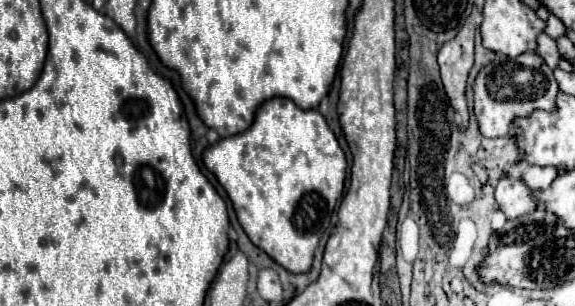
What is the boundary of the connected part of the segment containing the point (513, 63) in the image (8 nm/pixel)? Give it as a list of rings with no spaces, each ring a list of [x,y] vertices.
[[[525,52],[517,58],[507,58],[499,54],[493,62],[489,62],[477,76],[473,84],[475,92],[475,116],[479,120],[479,130],[483,136],[497,138],[511,134],[513,120],[531,116],[535,110],[547,110],[551,112],[555,106],[555,98],[559,94],[557,80],[553,76],[553,70],[541,60],[541,56]]]

